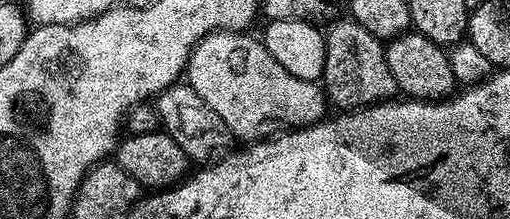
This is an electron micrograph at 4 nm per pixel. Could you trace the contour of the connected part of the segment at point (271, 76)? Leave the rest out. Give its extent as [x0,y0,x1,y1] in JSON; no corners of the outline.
[187,30,327,144]

